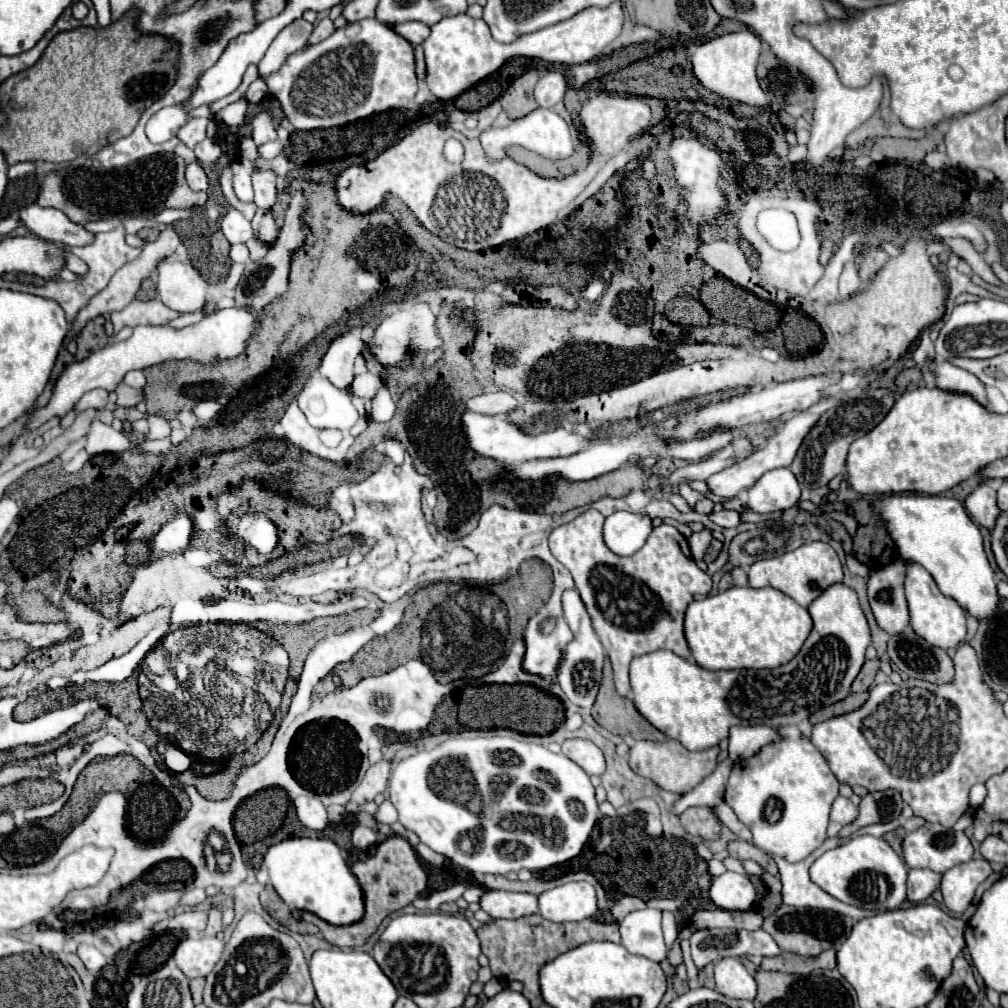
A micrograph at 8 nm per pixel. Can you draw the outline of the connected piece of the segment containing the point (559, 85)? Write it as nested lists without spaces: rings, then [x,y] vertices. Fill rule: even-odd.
[[[546,71],[536,83],[534,97],[540,107],[552,107],[564,99],[566,89],[568,89],[568,81],[560,71]]]

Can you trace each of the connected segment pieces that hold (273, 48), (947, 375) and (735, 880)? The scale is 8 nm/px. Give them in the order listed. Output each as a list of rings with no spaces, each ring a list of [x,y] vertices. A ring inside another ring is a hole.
[[[296,19],[292,21],[288,27],[284,27],[278,37],[272,41],[272,45],[268,47],[264,59],[260,61],[258,65],[258,71],[262,77],[268,77],[272,71],[278,71],[280,65],[296,51],[304,49],[304,45],[308,43],[308,37],[312,33],[314,25],[310,23],[308,27],[308,21],[304,19]],[[310,29],[310,31],[308,31]]]
[[[942,361],[936,369],[936,387],[940,389],[950,389],[950,391],[960,391],[972,395],[980,405],[988,407],[988,399],[984,393],[984,385],[980,379],[948,361]]]
[[[726,871],[714,877],[708,895],[720,909],[730,911],[746,911],[756,899],[756,891],[750,877],[734,871]]]

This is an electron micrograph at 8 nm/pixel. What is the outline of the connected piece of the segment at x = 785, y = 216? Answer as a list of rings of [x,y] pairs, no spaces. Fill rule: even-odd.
[[[762,211],[758,215],[758,231],[778,251],[792,251],[800,243],[796,217],[792,213]]]

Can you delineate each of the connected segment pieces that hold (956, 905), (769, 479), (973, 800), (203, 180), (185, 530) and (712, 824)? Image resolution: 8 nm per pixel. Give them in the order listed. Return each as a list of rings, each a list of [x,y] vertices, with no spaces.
[[[972,859],[948,869],[940,881],[944,905],[954,913],[964,913],[972,903],[978,885],[986,881],[988,875],[992,875],[992,867],[986,859]]]
[[[788,467],[764,473],[748,491],[748,507],[758,513],[784,511],[798,503],[800,485]]]
[[[982,783],[975,784],[970,790],[970,806],[972,806],[975,809],[981,806],[986,795],[987,789],[985,785]]]
[[[198,161],[186,165],[186,183],[188,183],[194,191],[206,191],[206,189],[208,189],[208,177],[206,177],[206,173],[204,173],[204,169],[200,167]]]
[[[178,513],[172,521],[168,521],[160,533],[154,535],[150,541],[152,551],[166,551],[166,553],[176,553],[184,551],[194,535],[194,525],[192,519],[186,513]]]
[[[690,807],[688,811],[682,813],[680,817],[684,829],[692,835],[692,837],[700,837],[700,839],[716,839],[720,833],[720,823],[716,819],[716,815],[710,809],[702,809],[702,807]]]

